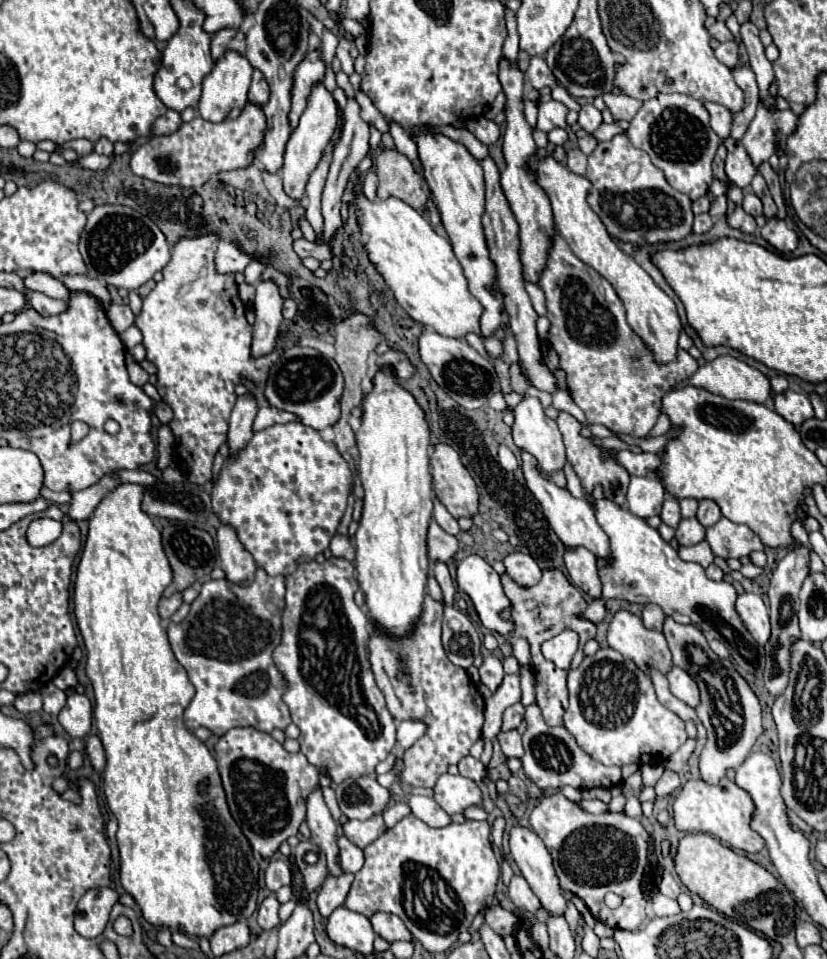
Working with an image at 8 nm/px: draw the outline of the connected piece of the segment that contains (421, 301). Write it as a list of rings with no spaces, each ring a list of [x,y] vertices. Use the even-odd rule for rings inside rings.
[[[359,184],[353,186],[353,208],[357,214],[357,224],[361,234],[367,234],[365,242],[365,252],[371,260],[371,264],[377,268],[377,272],[385,278],[385,284],[391,288],[395,294],[395,300],[401,304],[401,308],[417,322],[423,326],[431,326],[443,336],[451,338],[463,338],[467,332],[477,332],[479,334],[479,316],[483,314],[483,306],[475,300],[475,296],[467,288],[467,278],[463,276],[461,264],[453,254],[451,242],[443,236],[439,236],[431,224],[409,204],[403,200],[389,196],[387,200],[377,200],[369,202],[361,190]]]

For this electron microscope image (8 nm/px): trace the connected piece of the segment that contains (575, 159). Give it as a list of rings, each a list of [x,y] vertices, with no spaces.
[[[573,148],[567,152],[567,168],[579,176],[585,176],[585,170],[587,170],[587,156],[579,150],[579,148]]]

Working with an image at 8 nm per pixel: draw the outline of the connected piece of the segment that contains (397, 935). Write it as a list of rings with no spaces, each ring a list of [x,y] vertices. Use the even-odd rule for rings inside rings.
[[[375,912],[371,916],[371,924],[375,934],[379,934],[381,938],[385,938],[387,942],[395,942],[395,940],[411,940],[411,932],[407,930],[407,926],[403,924],[403,920],[395,914],[387,914],[387,912]]]

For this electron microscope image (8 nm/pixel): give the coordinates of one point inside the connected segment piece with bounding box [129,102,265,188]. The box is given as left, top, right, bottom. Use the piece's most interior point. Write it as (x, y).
(189, 157)

